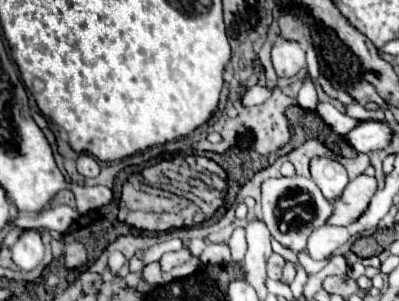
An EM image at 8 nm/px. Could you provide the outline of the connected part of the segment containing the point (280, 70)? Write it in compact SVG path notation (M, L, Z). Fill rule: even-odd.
M279 37L271 47L271 63L277 77L293 77L305 67L305 49L295 41Z

